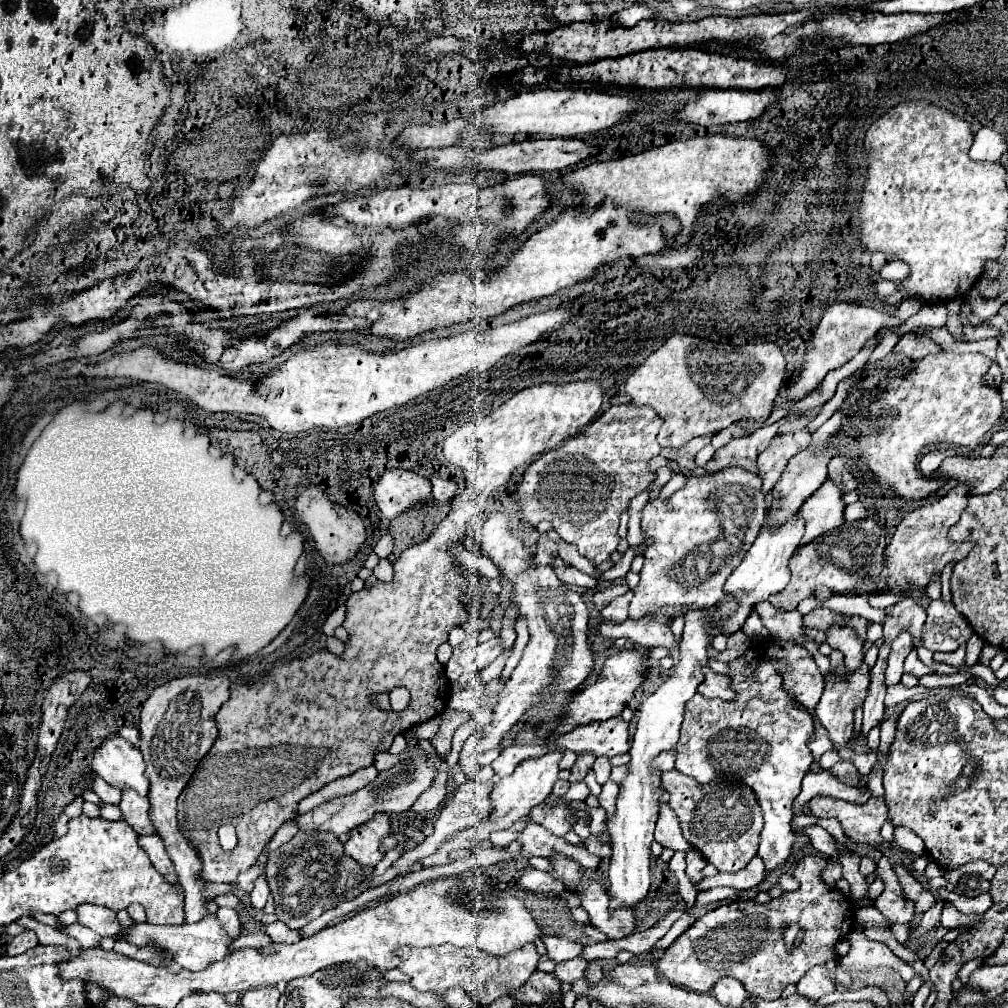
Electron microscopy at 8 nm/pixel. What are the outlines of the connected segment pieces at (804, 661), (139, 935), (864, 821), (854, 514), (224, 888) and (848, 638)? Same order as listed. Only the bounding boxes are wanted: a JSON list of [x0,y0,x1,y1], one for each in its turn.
[[768,640,822,710],[128,916,242,970],[810,796,888,844],[844,500,868,522],[204,884,232,898],[826,628,864,670]]

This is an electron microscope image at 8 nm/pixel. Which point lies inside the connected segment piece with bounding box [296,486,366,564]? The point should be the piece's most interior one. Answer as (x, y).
(338, 533)

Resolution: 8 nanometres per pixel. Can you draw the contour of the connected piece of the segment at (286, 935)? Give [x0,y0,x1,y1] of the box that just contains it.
[265,922,302,944]

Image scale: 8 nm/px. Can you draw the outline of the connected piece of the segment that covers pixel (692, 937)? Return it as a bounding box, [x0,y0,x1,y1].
[658,854,854,998]

